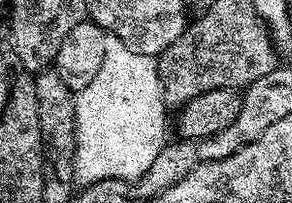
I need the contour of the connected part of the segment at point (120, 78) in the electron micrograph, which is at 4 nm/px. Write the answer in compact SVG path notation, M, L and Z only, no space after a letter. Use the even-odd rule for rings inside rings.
M108 34L105 38L105 58L93 82L85 90L74 93L75 98L75 178L86 186L102 180L136 180L145 174L147 165L169 142L167 115L169 109L163 100L163 87L158 63L145 54L136 54L121 42L121 38Z

